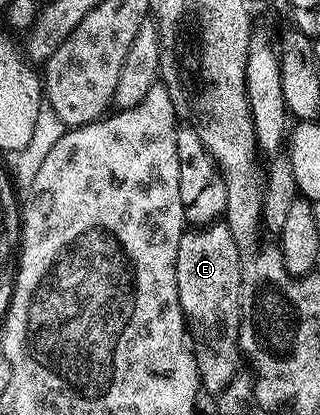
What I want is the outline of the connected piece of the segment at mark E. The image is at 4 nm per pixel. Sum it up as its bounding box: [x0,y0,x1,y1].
[175,222,243,394]

